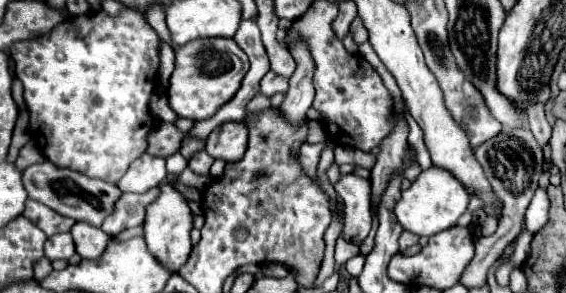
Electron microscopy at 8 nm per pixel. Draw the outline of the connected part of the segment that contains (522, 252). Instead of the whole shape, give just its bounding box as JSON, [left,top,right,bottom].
[510,233,532,267]

